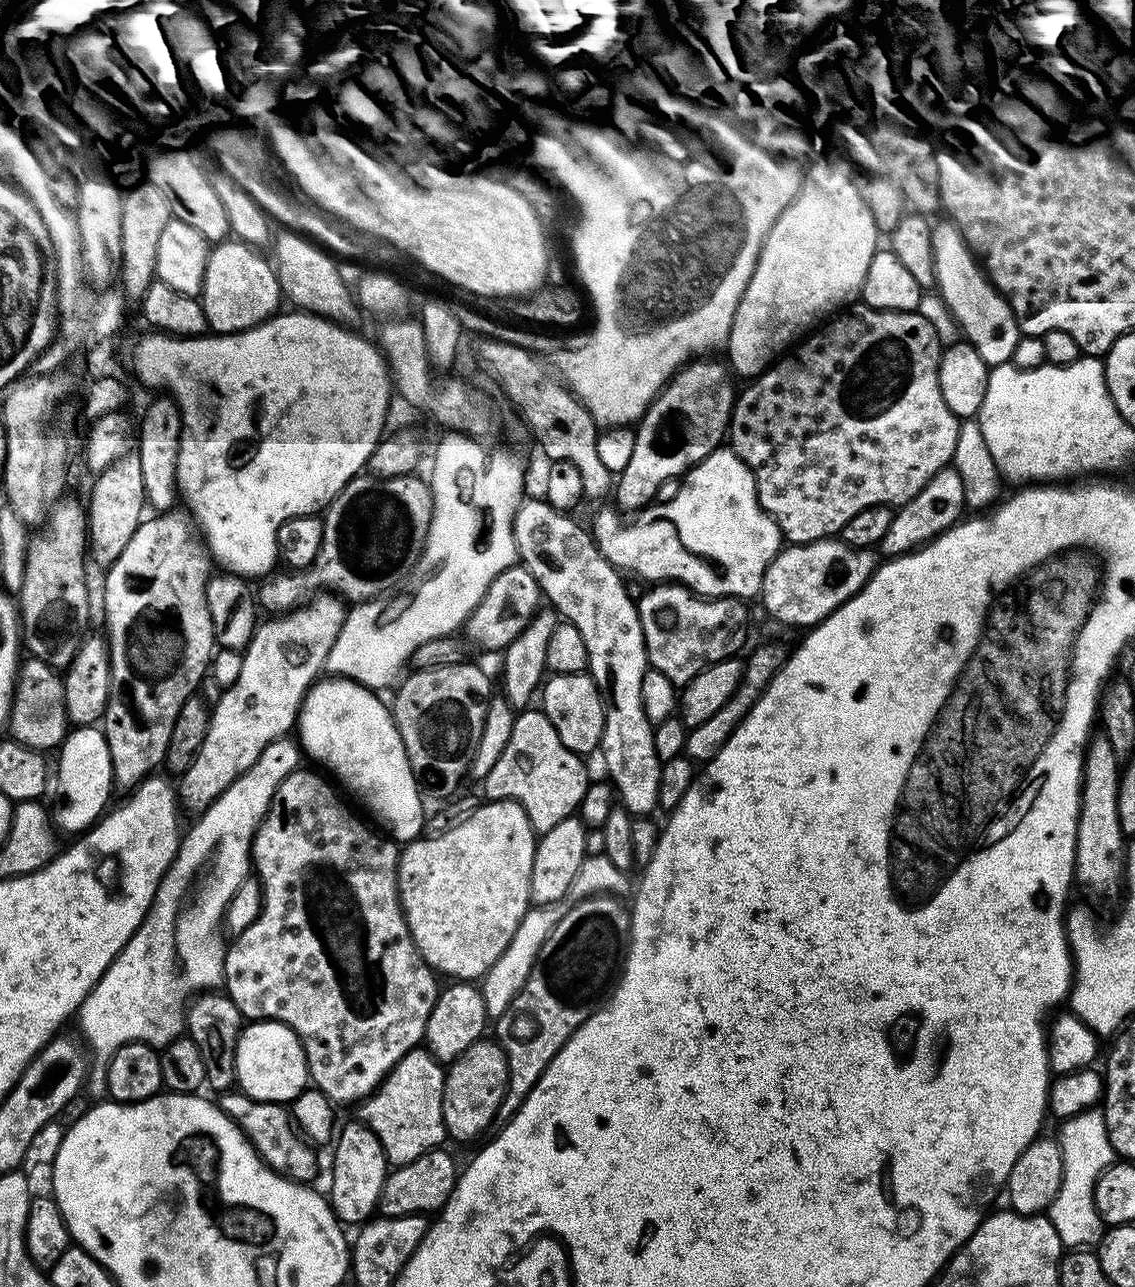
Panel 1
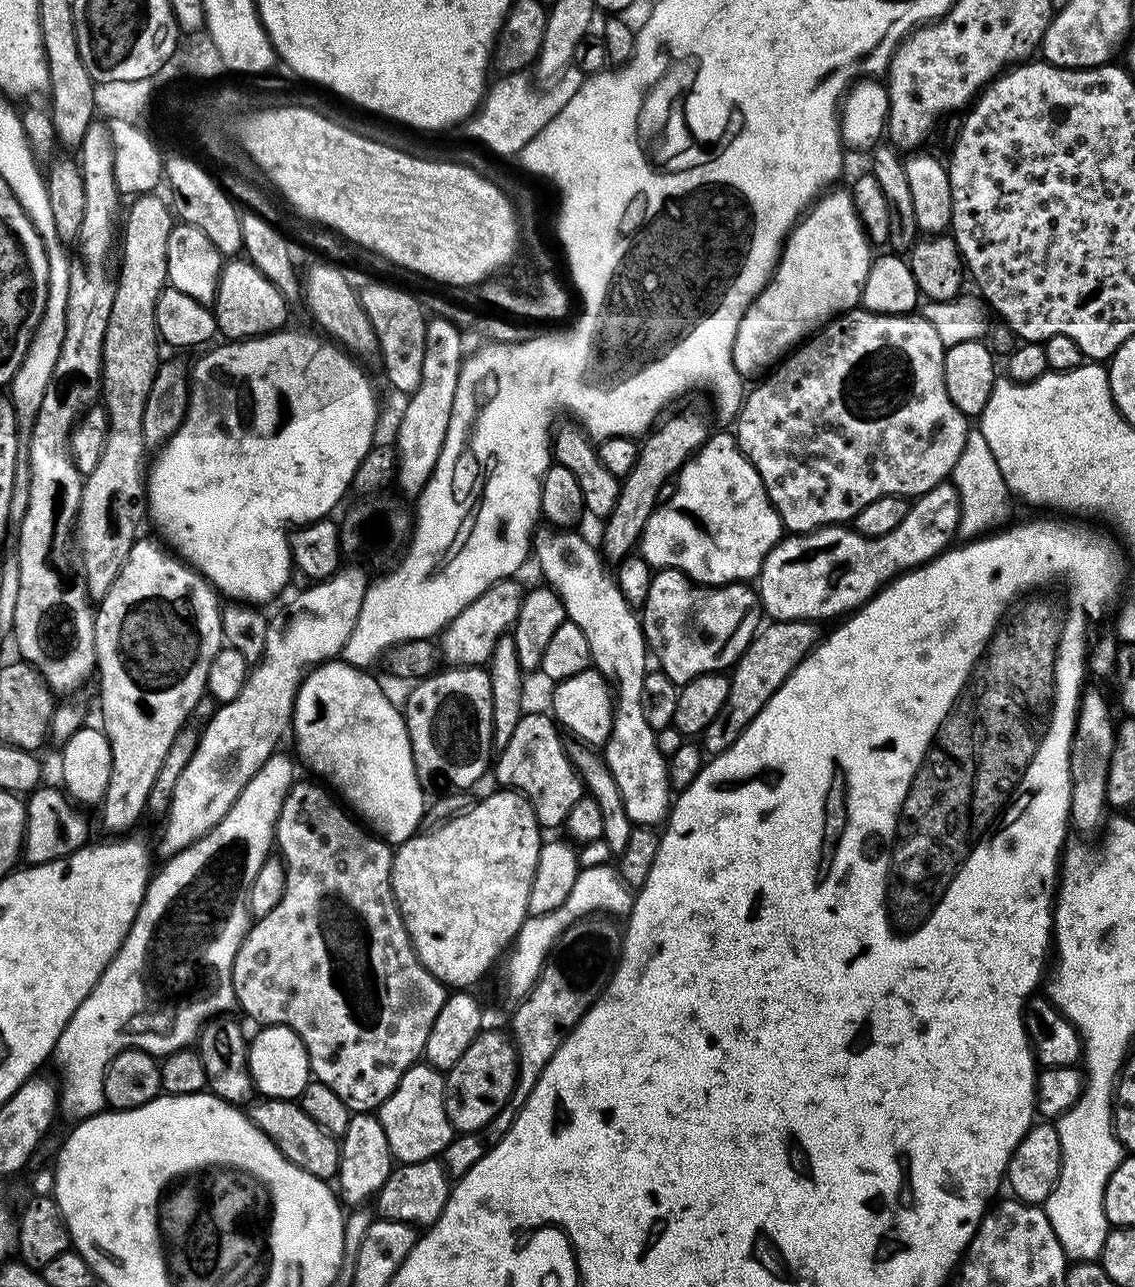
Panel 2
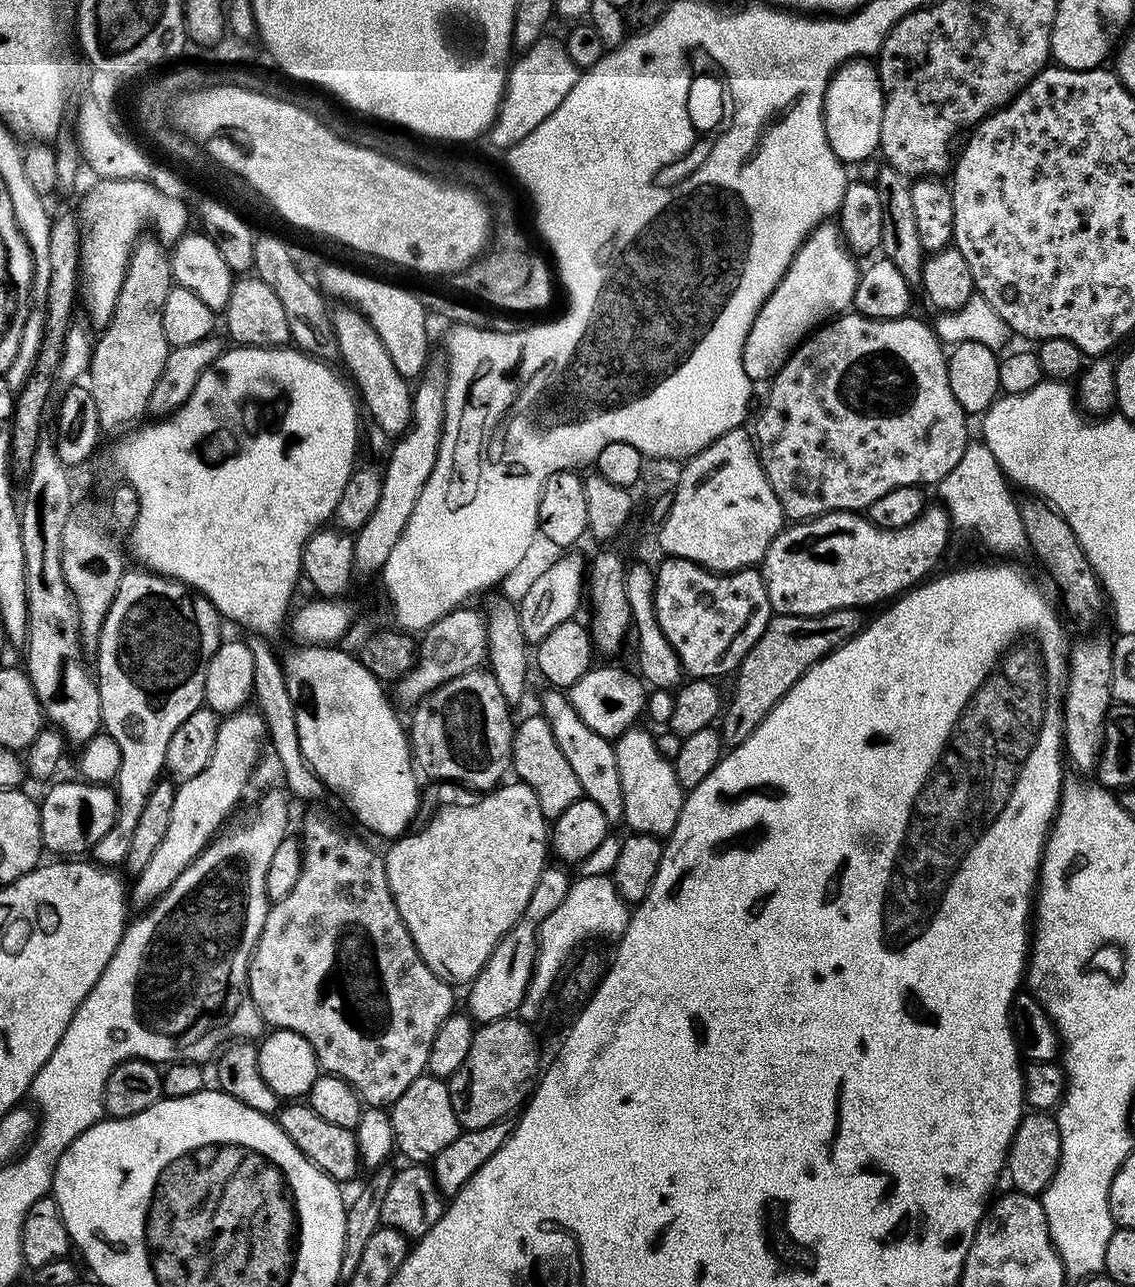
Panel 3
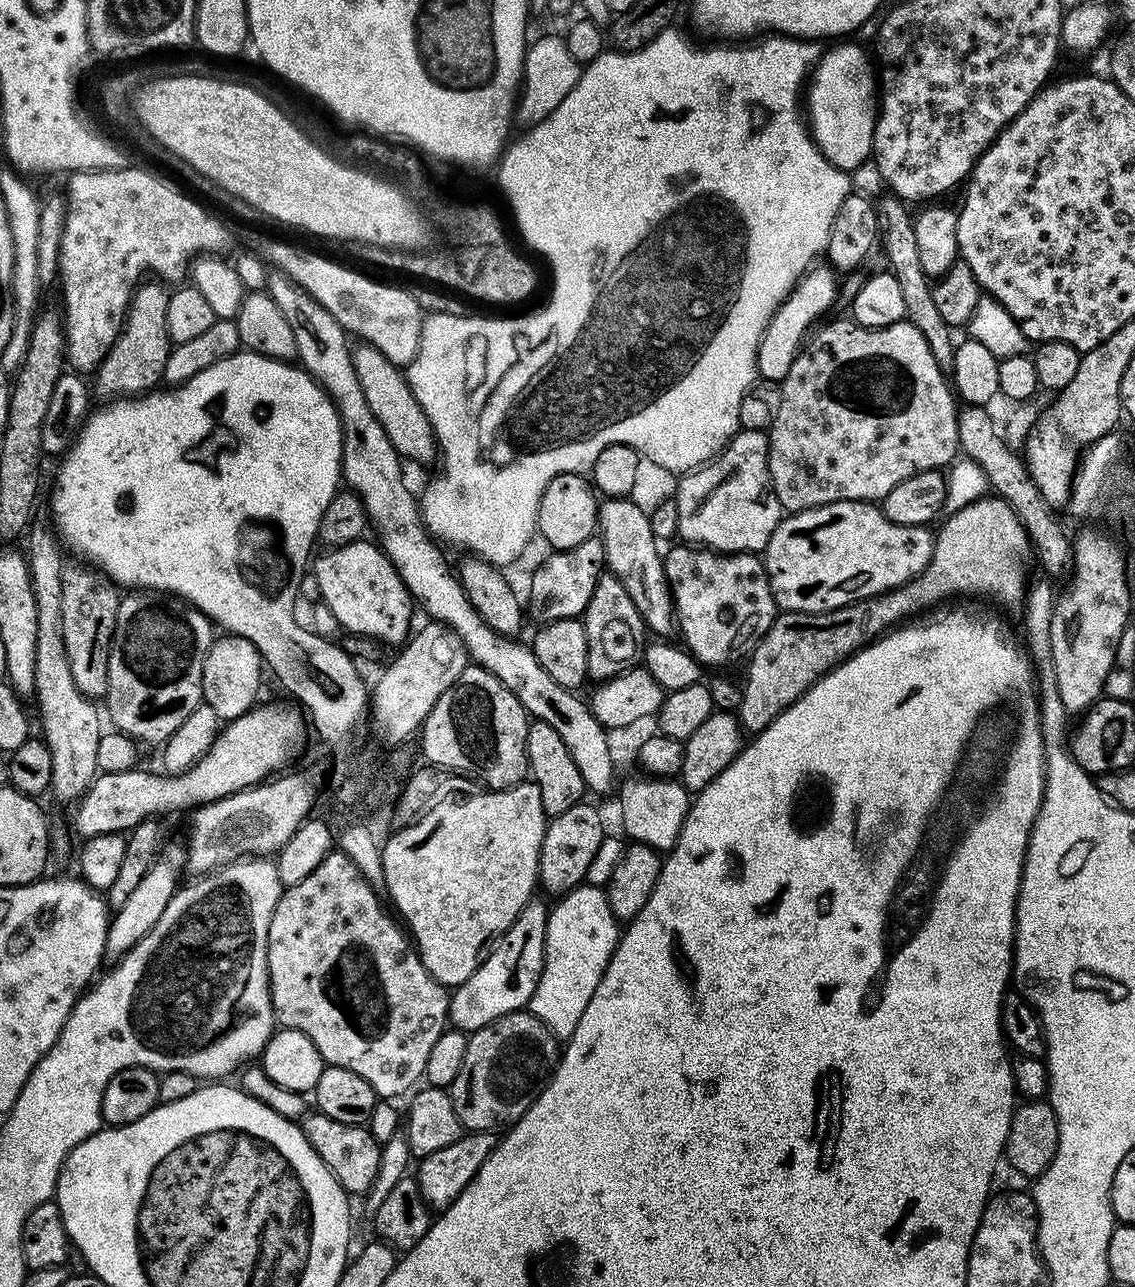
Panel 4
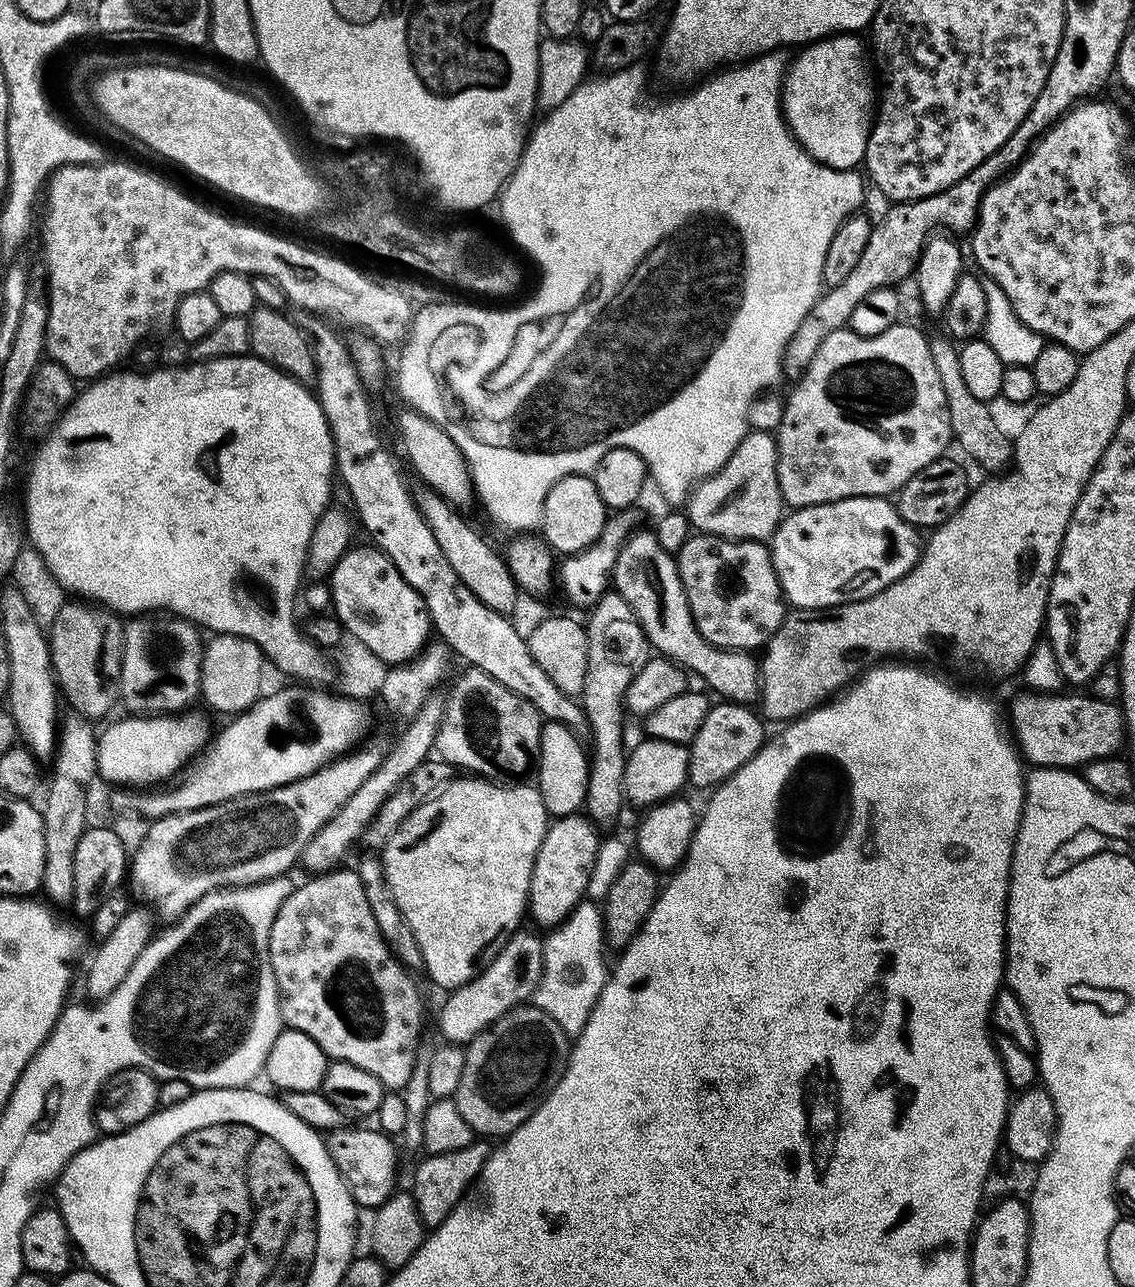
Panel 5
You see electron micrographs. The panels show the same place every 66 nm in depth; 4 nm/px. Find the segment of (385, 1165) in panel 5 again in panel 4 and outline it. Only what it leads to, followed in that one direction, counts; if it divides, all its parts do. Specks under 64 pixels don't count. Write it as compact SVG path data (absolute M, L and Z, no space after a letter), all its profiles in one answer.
M315 1110L309 1111L304 1117L302 1127L310 1146L314 1146L318 1158L326 1162L326 1166L332 1171L336 1181L344 1187L344 1191L353 1197L363 1197L370 1190L375 1175L379 1172L381 1141L375 1140L367 1127L334 1122L334 1118L326 1118L326 1114Z

